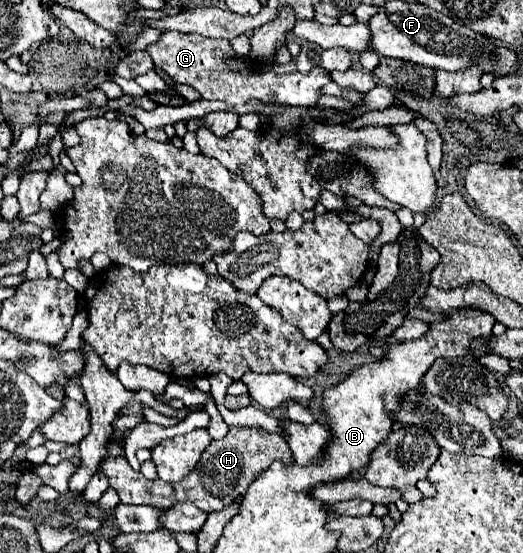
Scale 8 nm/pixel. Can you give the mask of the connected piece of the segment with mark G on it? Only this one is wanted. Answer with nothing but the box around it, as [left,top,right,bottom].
[148,30,332,106]

